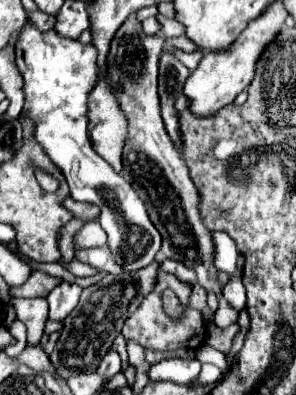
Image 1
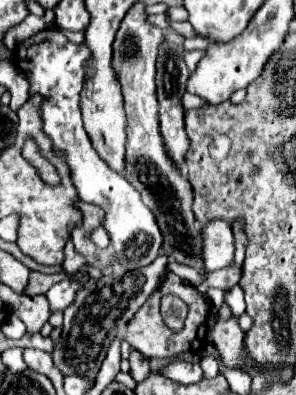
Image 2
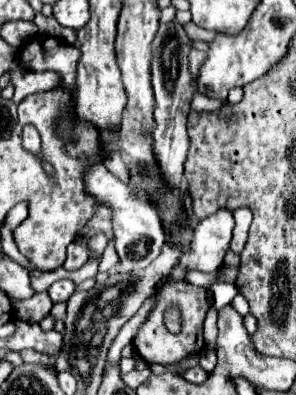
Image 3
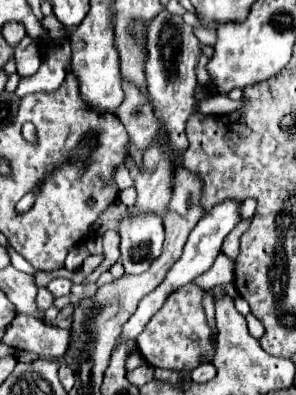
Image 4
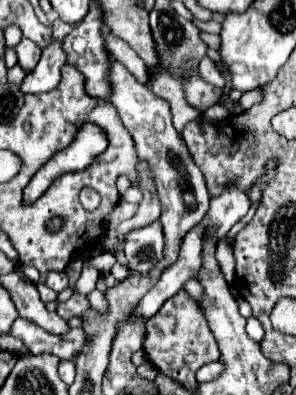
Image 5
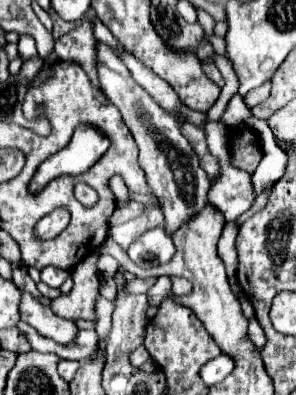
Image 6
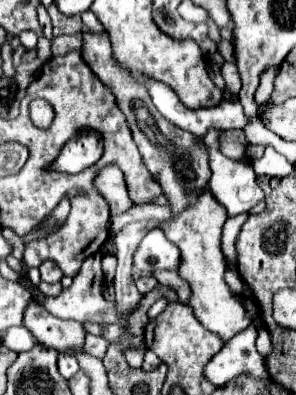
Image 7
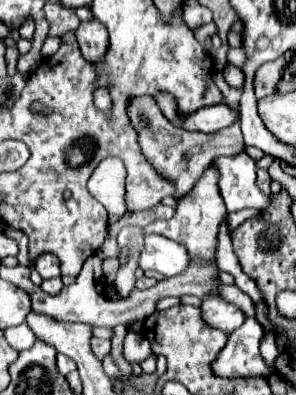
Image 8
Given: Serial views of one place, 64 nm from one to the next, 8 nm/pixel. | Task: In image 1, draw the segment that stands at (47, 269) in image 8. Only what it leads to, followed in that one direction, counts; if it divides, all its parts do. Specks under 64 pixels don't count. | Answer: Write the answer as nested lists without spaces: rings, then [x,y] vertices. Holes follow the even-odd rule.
[[[60,282],[50,294],[48,294],[48,304],[50,304],[50,320],[64,320],[68,312],[78,304],[82,288],[70,282]]]

